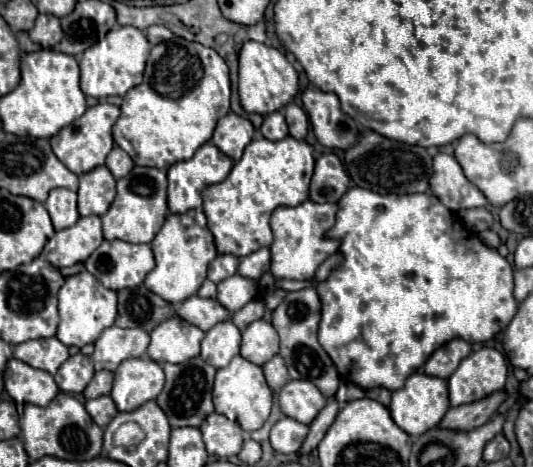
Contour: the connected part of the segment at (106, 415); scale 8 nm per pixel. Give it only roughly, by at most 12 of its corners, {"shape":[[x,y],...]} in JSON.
{"shape":[[110,395],[88,399],[86,411],[100,427],[118,413]]}

